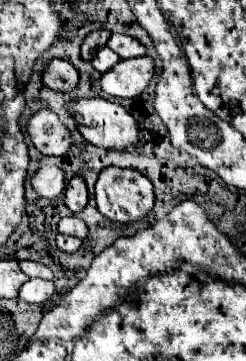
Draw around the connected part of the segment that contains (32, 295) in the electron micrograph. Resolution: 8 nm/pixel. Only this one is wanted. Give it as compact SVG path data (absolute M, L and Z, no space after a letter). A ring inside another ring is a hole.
M30 278L22 288L18 298L28 300L32 304L44 304L50 300L50 296L54 294L54 282L50 280L42 280L42 278Z

